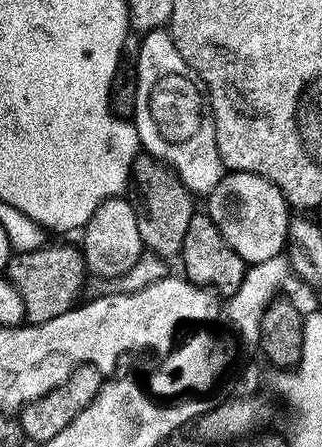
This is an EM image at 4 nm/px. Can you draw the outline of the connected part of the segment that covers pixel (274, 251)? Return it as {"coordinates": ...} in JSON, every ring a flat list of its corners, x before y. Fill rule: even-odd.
{"coordinates":[[224,172,223,178,206,194,205,212,225,237,225,243,248,265,282,254,287,245,289,206,273,182,252,173]]}

